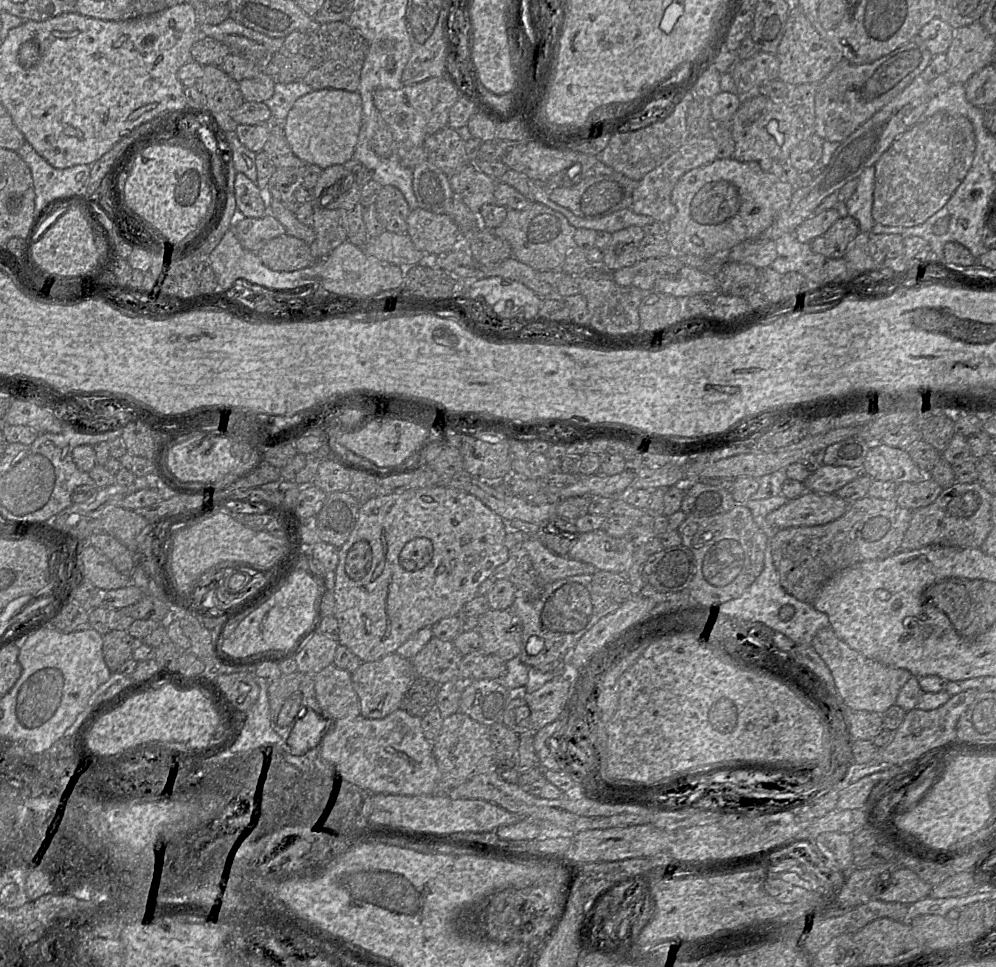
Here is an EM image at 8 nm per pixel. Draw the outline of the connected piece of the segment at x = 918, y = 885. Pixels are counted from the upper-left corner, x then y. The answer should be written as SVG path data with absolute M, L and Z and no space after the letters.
M900 866L878 899L887 902L912 904L930 895L934 886L923 881L911 869Z

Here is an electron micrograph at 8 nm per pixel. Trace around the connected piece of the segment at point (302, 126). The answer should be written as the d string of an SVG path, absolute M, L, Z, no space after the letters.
M325 88L313 90L298 98L281 124L293 153L306 164L314 164L326 169L336 164L343 165L353 157L362 124L362 115L362 99L358 91Z

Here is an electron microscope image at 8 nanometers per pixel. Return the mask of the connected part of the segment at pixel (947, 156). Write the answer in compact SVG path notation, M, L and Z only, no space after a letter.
M937 112L899 136L881 156L876 167L873 217L885 226L913 227L942 209L971 168L976 148L969 119Z

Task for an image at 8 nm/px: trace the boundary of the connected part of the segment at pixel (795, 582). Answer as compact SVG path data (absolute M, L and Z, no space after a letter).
M865 496L862 499L856 500L853 503L849 503L847 511L841 517L827 524L817 525L817 526L789 527L789 528L778 530L770 538L769 545L771 548L773 563L779 574L780 583L783 589L788 594L792 595L793 597L795 597L796 599L802 602L812 603L815 597L817 596L817 594L819 593L819 591L821 590L822 586L827 582L827 580L829 580L837 572L859 562L885 559L893 555L894 553L898 552L900 550L905 532L907 531L909 527L911 517L912 517L912 511L900 507L896 503L894 498L893 499L880 499L880 498Z

